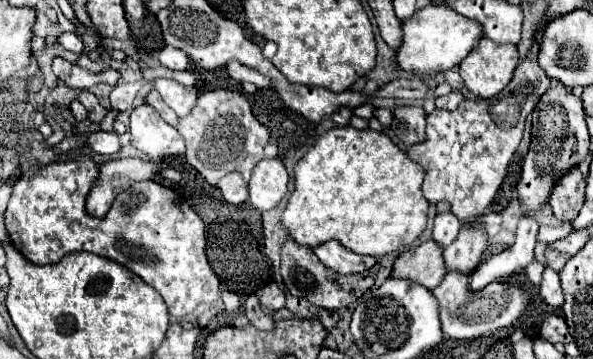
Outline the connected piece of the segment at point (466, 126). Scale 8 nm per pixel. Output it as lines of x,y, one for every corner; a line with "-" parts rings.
533,38
533,46
515,68
513,80
497,96
489,100
465,100
451,112
433,110
427,116
425,140
407,148
407,156
413,162
423,164
427,170
423,182
425,198
431,204
447,200
453,214
463,224
471,224
483,216
485,208
495,198
505,178
507,164
523,138
525,118
533,112
539,98
551,86
551,80
543,74
537,62
537,52
539,42

